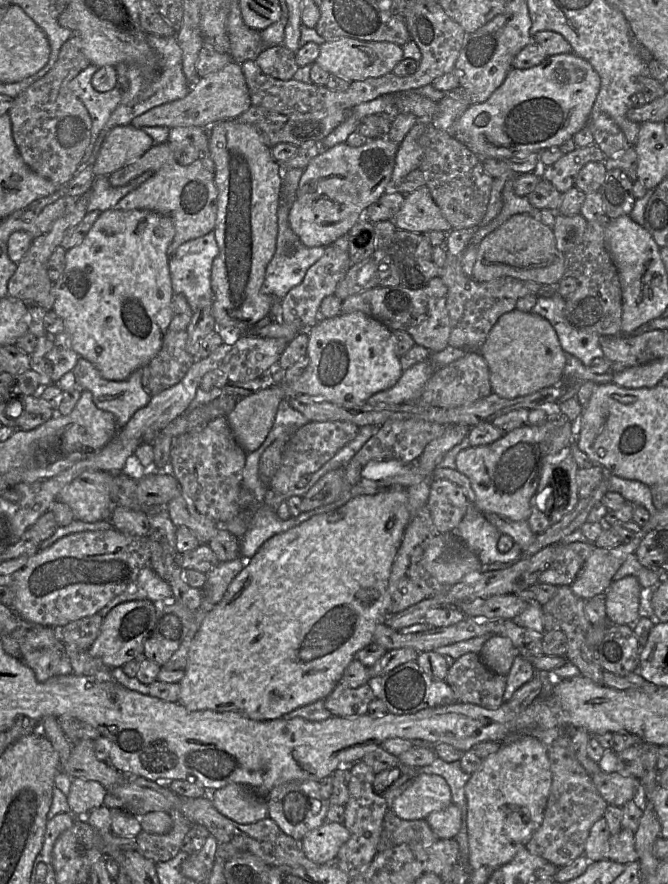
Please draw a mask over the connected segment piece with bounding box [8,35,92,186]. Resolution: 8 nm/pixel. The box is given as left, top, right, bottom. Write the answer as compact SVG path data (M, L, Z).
M77 36L61 47L54 66L14 98L8 111L12 135L25 164L56 186L68 183L81 163L90 143L92 121L81 100L69 89L69 82L90 65Z

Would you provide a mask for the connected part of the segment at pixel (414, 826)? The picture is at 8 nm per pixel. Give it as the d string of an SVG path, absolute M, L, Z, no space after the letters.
M387 809L381 829L377 852L382 852L404 843L419 843L430 846L439 838L425 819L403 820L392 809Z

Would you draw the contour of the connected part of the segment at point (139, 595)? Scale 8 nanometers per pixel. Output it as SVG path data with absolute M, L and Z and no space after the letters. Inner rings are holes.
M145 566L136 581L98 613L104 618L115 606L124 602L149 600L155 605L161 605L171 601L172 598L173 592L169 583L160 578L150 566Z

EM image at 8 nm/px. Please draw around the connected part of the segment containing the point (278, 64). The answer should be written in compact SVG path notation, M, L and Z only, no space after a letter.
M282 44L265 48L254 60L264 74L287 81L293 79L299 68L295 55Z

